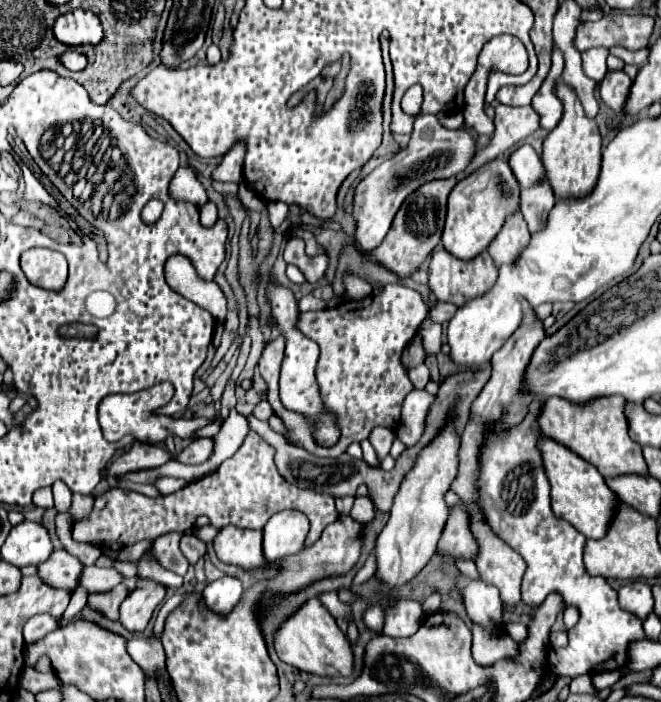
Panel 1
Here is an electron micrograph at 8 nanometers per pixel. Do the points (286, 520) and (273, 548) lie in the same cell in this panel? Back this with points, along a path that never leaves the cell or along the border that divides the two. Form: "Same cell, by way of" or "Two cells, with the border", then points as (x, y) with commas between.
Same cell, by way of (277, 531)

